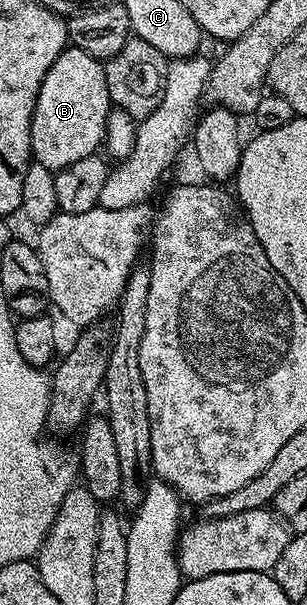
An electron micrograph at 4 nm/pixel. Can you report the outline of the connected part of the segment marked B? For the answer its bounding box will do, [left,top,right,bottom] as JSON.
[30,46,112,173]

